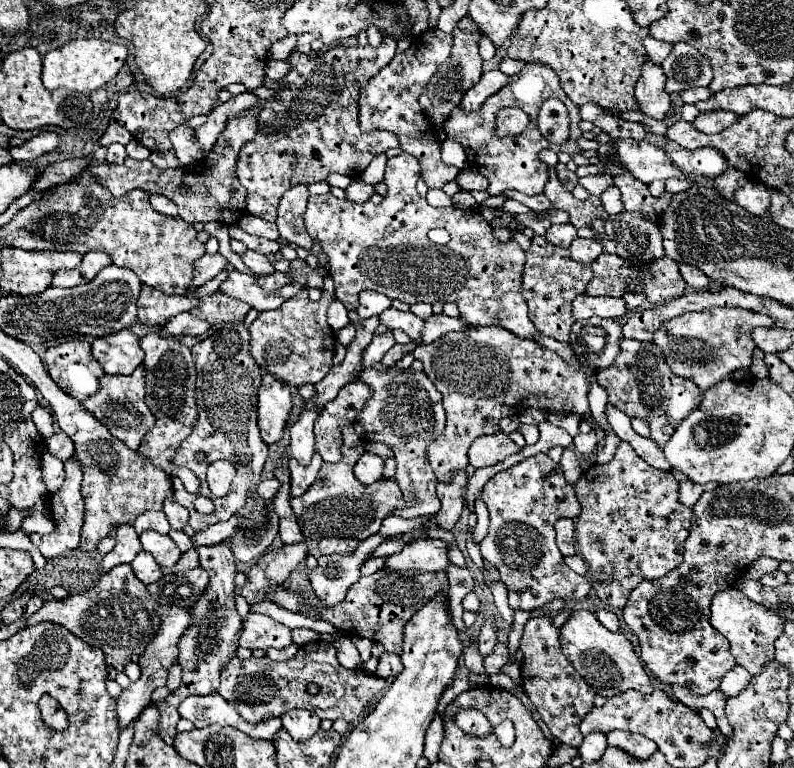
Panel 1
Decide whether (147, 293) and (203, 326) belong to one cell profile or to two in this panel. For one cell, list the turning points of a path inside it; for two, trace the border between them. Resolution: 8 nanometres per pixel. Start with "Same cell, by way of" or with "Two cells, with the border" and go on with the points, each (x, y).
Two cells, with the border (161, 329), (166, 325), (167, 321), (171, 320), (171, 317), (175, 317), (175, 315), (178, 315), (179, 313), (191, 312)

